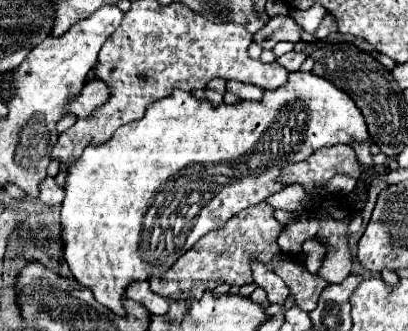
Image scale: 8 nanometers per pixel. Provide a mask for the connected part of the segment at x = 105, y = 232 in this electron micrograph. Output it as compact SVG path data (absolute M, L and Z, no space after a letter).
M295 71L289 73L287 83L281 89L275 91L265 91L263 99L257 103L251 101L237 101L235 105L227 105L221 103L217 107L213 107L209 101L201 101L197 97L193 97L191 93L183 93L183 91L175 91L171 97L161 99L153 105L147 107L147 113L143 119L127 123L123 127L119 127L115 131L115 135L99 145L99 147L87 147L83 157L69 169L67 175L67 187L65 187L65 199L61 205L61 237L63 237L63 259L69 265L73 277L89 287L95 295L95 299L109 307L115 315L125 315L123 309L123 297L125 297L125 289L135 283L135 281L149 281L151 277L163 277L163 273L167 269L171 269L171 265L185 253L189 251L205 233L221 229L235 213L247 209L247 207L255 207L261 201L265 201L267 197L271 197L271 193L277 193L283 189L283 185L279 185L279 177L283 171L283 165L287 163L295 163L295 161L305 161L311 153L315 153L321 147L333 147L339 143L345 145L355 145L355 143L365 143L369 139L367 133L367 125L365 119L361 115L361 111L357 109L355 101L351 97L347 97L347 93L343 93L341 89L337 89L335 85L331 85L329 81L313 75L313 73L305 73L305 71Z

